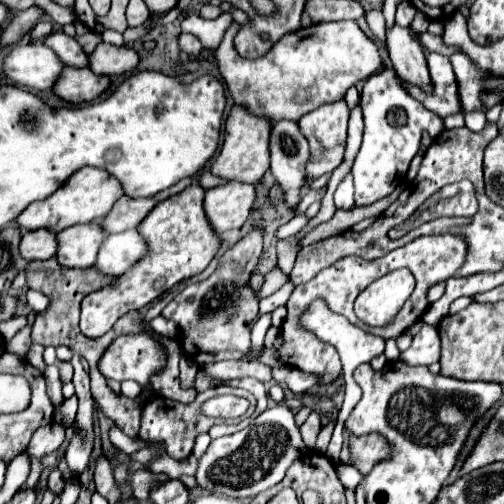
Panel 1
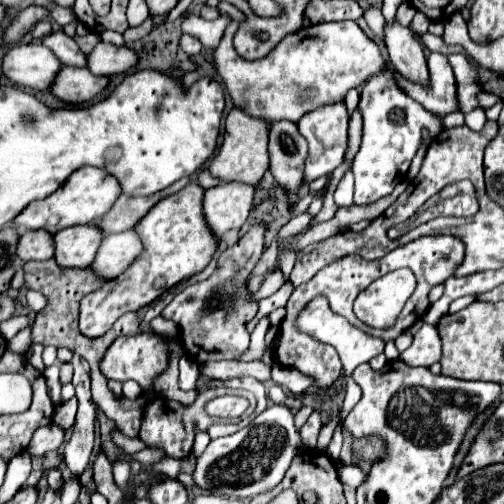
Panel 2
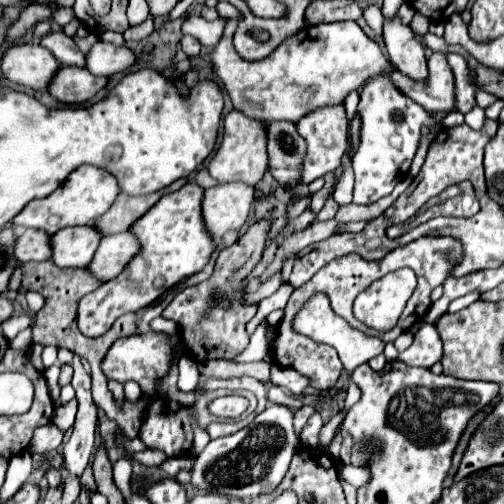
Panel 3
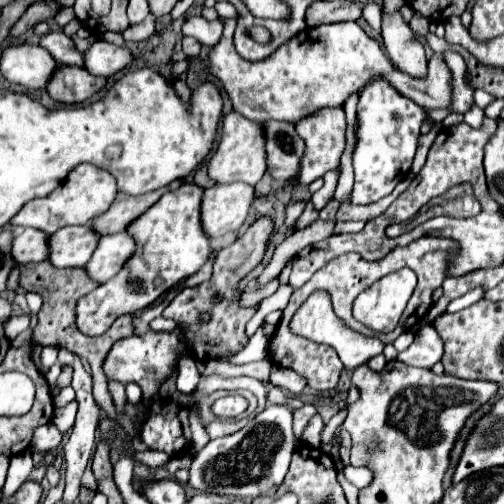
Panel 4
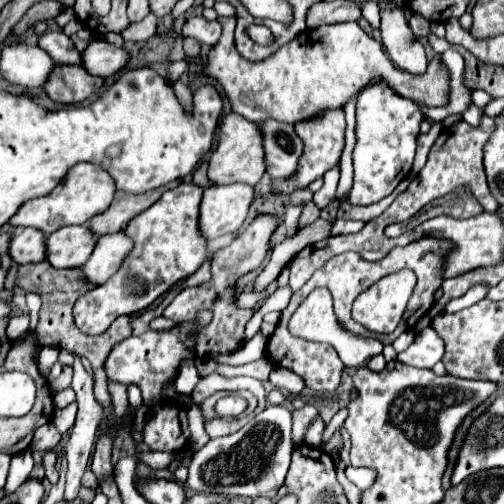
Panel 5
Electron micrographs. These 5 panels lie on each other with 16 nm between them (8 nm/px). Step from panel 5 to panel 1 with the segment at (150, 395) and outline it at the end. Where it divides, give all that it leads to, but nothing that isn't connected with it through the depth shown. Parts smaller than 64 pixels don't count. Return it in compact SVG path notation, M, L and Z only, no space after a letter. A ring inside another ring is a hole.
M124 334L124 336L118 336L106 348L104 356L98 362L98 370L106 378L112 378L112 380L118 380L118 382L136 380L140 386L144 386L144 384L150 382L150 376L164 366L164 362L166 362L166 356L162 352L162 346L152 336L146 336L146 334Z

